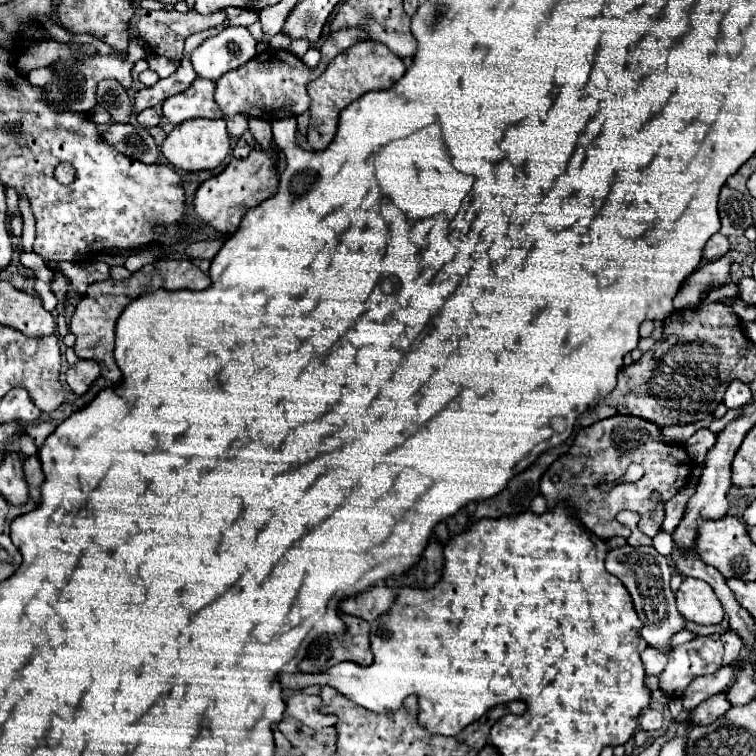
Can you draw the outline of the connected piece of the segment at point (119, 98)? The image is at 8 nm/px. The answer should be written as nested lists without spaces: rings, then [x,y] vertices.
[[[102,80],[98,84],[98,104],[102,104],[112,114],[112,120],[116,120],[116,122],[128,122],[130,120],[132,102],[128,100],[128,92],[118,82],[114,82],[114,80]]]

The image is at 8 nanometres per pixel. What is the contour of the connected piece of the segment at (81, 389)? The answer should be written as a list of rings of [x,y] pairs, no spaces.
[[[78,360],[66,370],[66,382],[76,394],[84,394],[90,384],[100,376],[100,368],[94,360]]]

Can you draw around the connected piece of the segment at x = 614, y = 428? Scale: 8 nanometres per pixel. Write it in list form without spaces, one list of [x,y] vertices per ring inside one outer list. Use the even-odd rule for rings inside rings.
[[[618,414],[582,428],[574,438],[572,448],[560,456],[542,476],[540,492],[548,502],[548,510],[552,510],[558,502],[566,502],[570,508],[578,510],[582,524],[600,538],[630,536],[630,530],[616,520],[620,510],[638,512],[638,530],[646,536],[656,536],[664,522],[664,502],[670,500],[682,486],[686,486],[692,468],[694,462],[690,462],[686,448],[682,444],[664,442],[662,428],[658,424],[644,422],[644,418]],[[630,464],[640,464],[644,468],[644,476],[632,484],[622,482],[622,476]],[[602,480],[612,482],[610,492],[600,492],[596,488],[596,484]],[[652,490],[662,494],[660,504],[650,502]]]

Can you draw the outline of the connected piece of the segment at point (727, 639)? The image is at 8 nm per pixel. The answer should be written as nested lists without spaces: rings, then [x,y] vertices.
[[[726,630],[720,634],[720,642],[724,644],[724,664],[734,662],[742,650],[742,638],[738,638],[734,630]]]

